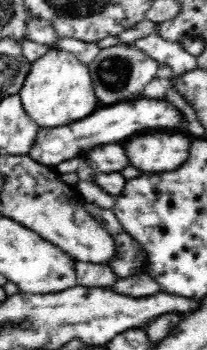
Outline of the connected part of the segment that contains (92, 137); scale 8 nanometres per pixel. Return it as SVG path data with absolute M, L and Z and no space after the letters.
M139 95L132 100L123 100L114 103L111 108L93 111L89 116L55 128L39 128L35 136L35 144L29 148L29 158L45 166L55 166L75 157L80 157L83 151L90 148L106 145L115 142L123 144L133 136L137 137L141 132L151 130L151 126L161 128L177 128L181 130L181 111L168 101L163 102L157 99L146 98Z

